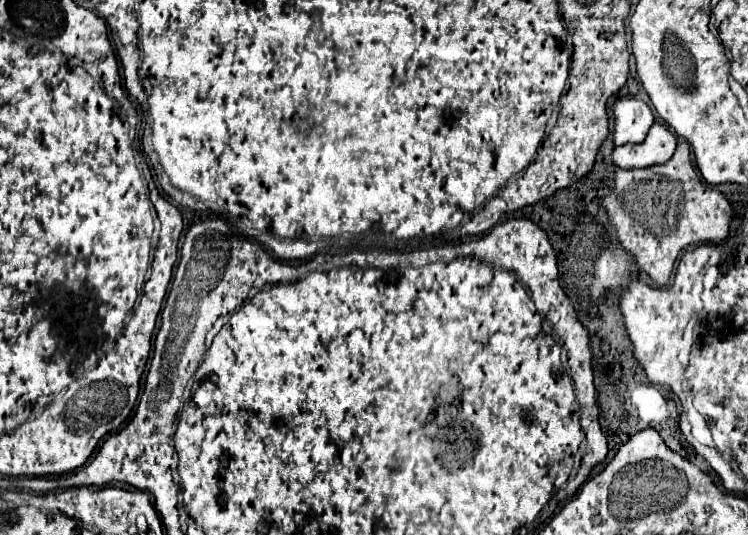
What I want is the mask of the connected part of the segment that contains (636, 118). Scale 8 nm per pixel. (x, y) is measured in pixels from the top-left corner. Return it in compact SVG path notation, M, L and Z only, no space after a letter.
M618 98L612 104L614 114L614 146L624 144L640 144L650 126L654 124L654 114L650 106L636 98Z

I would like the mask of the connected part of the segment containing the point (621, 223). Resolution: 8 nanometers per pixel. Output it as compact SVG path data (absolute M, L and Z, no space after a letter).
M680 142L674 156L658 166L616 170L614 188L602 198L602 208L616 230L620 248L630 252L656 286L666 286L678 254L690 244L720 244L732 222L728 198L714 186L698 180L690 162L690 146Z

